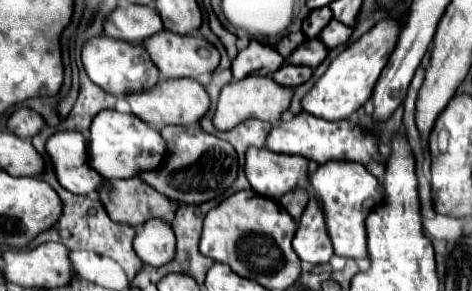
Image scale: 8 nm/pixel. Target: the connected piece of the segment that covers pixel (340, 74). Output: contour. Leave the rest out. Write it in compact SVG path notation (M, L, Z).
M381 20L377 22L367 34L363 34L357 42L349 44L339 56L333 58L327 72L317 80L317 84L303 96L301 106L305 112L323 118L323 120L347 120L351 114L355 114L373 92L373 86L387 64L389 54L395 48L399 36L399 24L393 20Z

